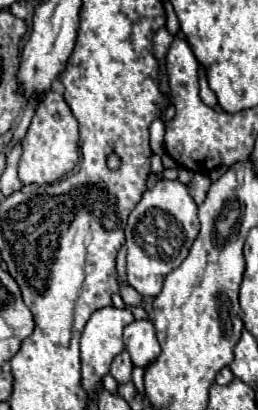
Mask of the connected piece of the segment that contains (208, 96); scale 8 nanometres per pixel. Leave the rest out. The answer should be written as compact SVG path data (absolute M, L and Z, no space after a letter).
M199 65L198 75L199 75L199 85L200 85L199 95L201 100L206 105L210 107L215 107L217 105L217 98L216 95L209 88L207 76L206 74L204 74L204 68L202 68L202 65Z

